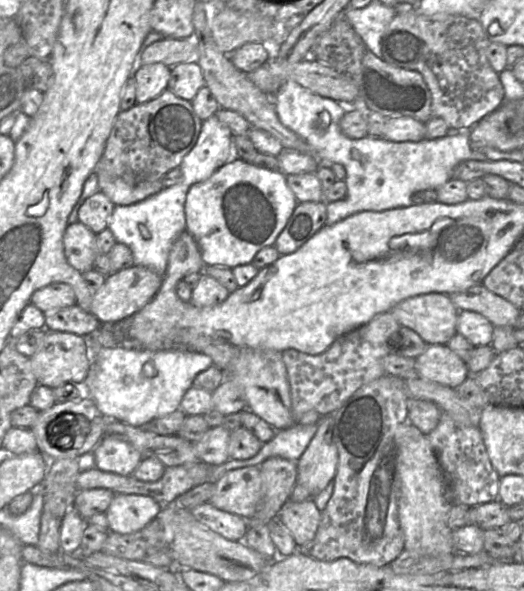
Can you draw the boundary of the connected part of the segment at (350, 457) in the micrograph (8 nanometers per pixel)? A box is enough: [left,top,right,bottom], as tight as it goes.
[299,375,408,567]

